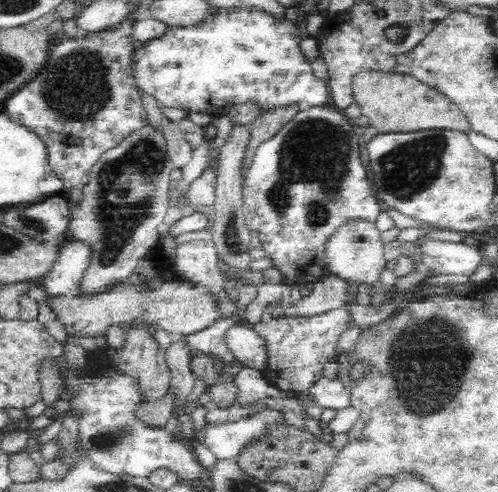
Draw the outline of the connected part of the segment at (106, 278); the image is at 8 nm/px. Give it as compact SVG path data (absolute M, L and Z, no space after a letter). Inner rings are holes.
M151 124L130 132L118 146L104 152L99 162L94 164L88 184L81 190L83 193L80 204L74 204L70 200L71 220L67 228L67 239L80 241L90 249L88 266L82 272L79 288L74 292L76 297L89 299L112 290L118 283L127 283L133 270L138 266L138 261L148 255L153 247L160 245L158 226L164 223L170 207L170 174L175 170L167 146L166 137Z

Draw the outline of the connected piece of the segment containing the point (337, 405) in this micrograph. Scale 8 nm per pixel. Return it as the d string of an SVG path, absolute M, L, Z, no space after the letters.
M322 377L302 392L310 394L310 398L324 409L340 410L350 404L350 391L346 389L342 377L335 379Z

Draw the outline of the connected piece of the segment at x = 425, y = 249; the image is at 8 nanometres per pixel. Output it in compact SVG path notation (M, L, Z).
M427 239L420 242L423 266L433 274L458 274L475 279L482 254L477 246L463 242Z

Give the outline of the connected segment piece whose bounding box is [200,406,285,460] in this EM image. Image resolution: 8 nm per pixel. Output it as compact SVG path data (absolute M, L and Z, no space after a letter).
M267 406L262 408L260 413L236 422L210 424L206 421L200 431L201 441L212 451L216 460L236 459L244 444L265 436L268 424L285 422L279 411L273 411Z

